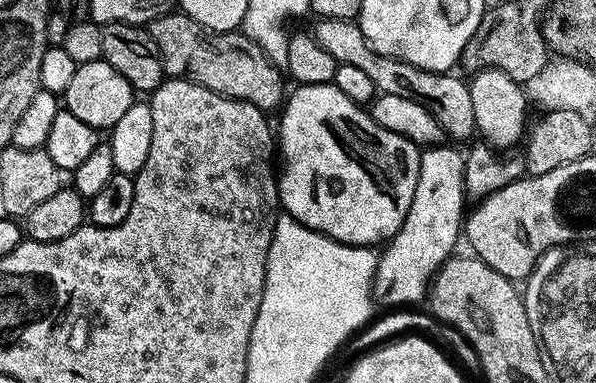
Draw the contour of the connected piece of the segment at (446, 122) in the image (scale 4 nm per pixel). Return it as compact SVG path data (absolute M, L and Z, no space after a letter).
M319 20L314 23L313 37L319 46L339 66L357 68L369 75L373 80L376 91L380 95L401 96L401 100L413 100L421 104L439 122L444 135L456 143L470 143L471 137L476 137L475 117L473 116L473 96L471 87L466 81L458 78L458 73L448 72L438 74L429 72L423 68L417 68L408 62L402 62L399 58L390 58L384 54L378 54L371 46L371 41L363 35L363 29L358 22L346 22L345 20Z

